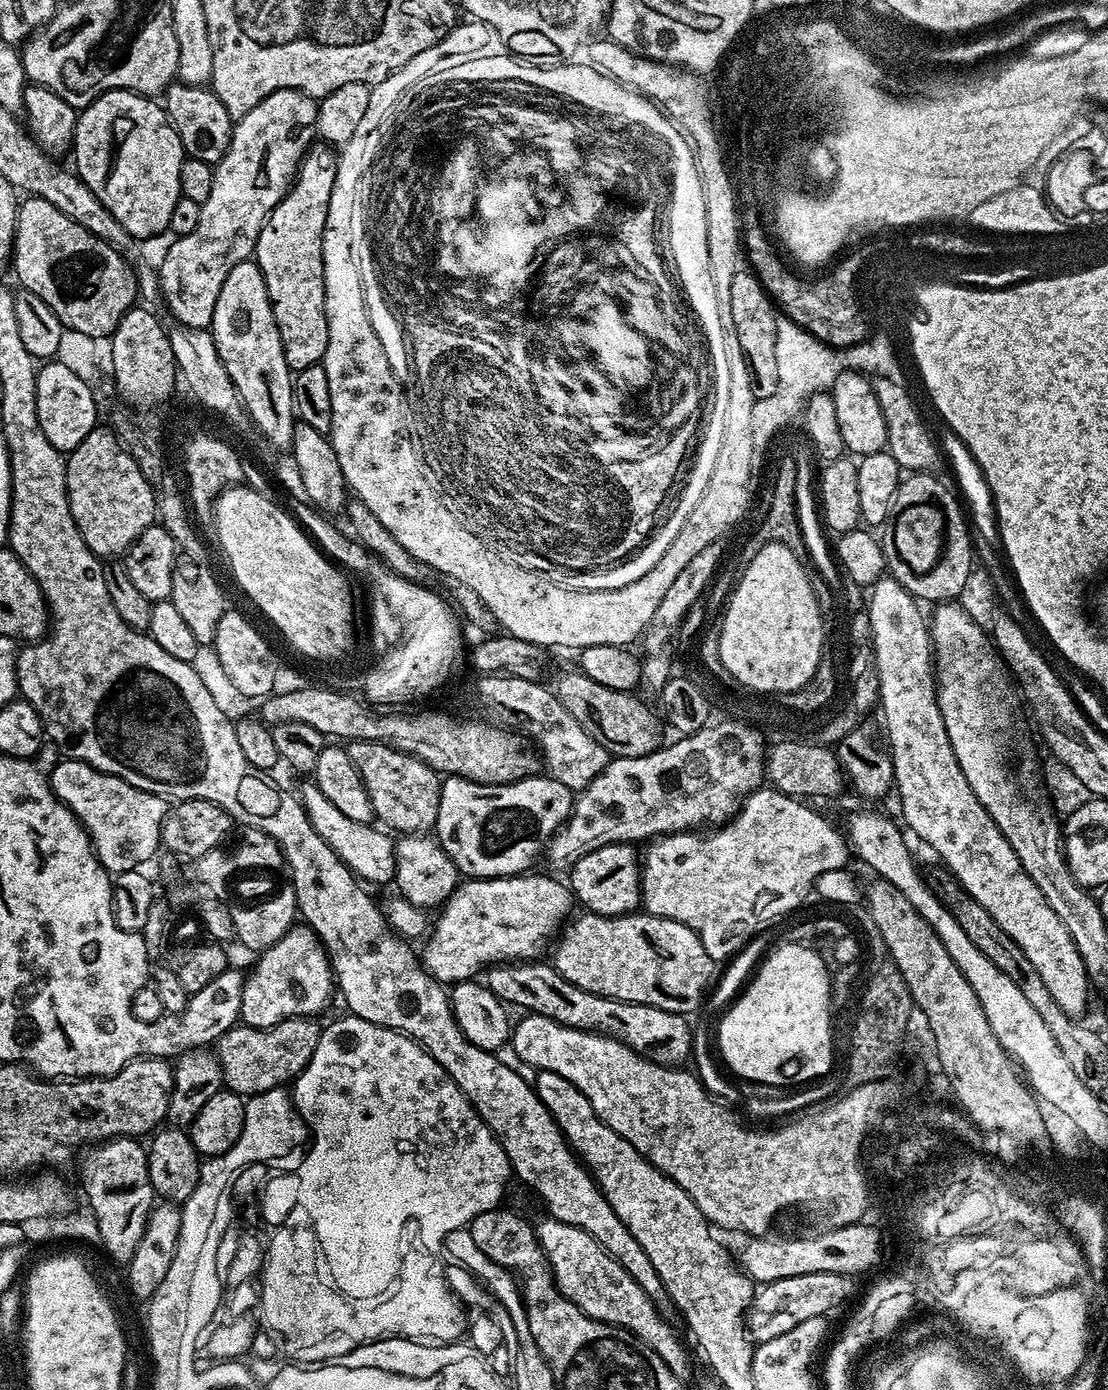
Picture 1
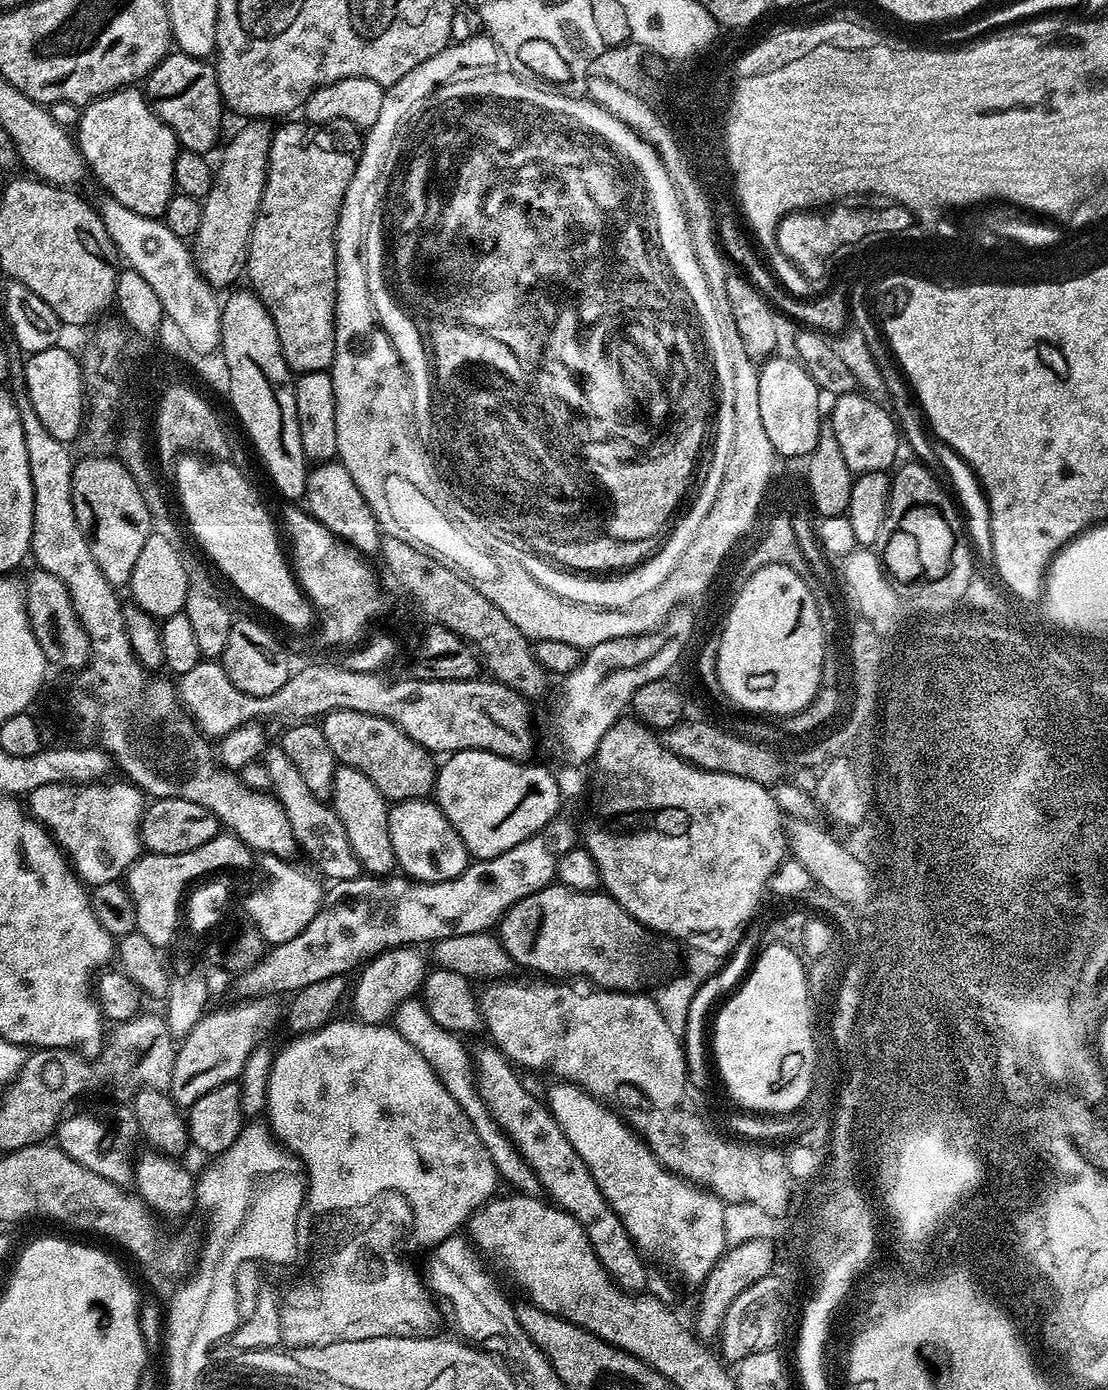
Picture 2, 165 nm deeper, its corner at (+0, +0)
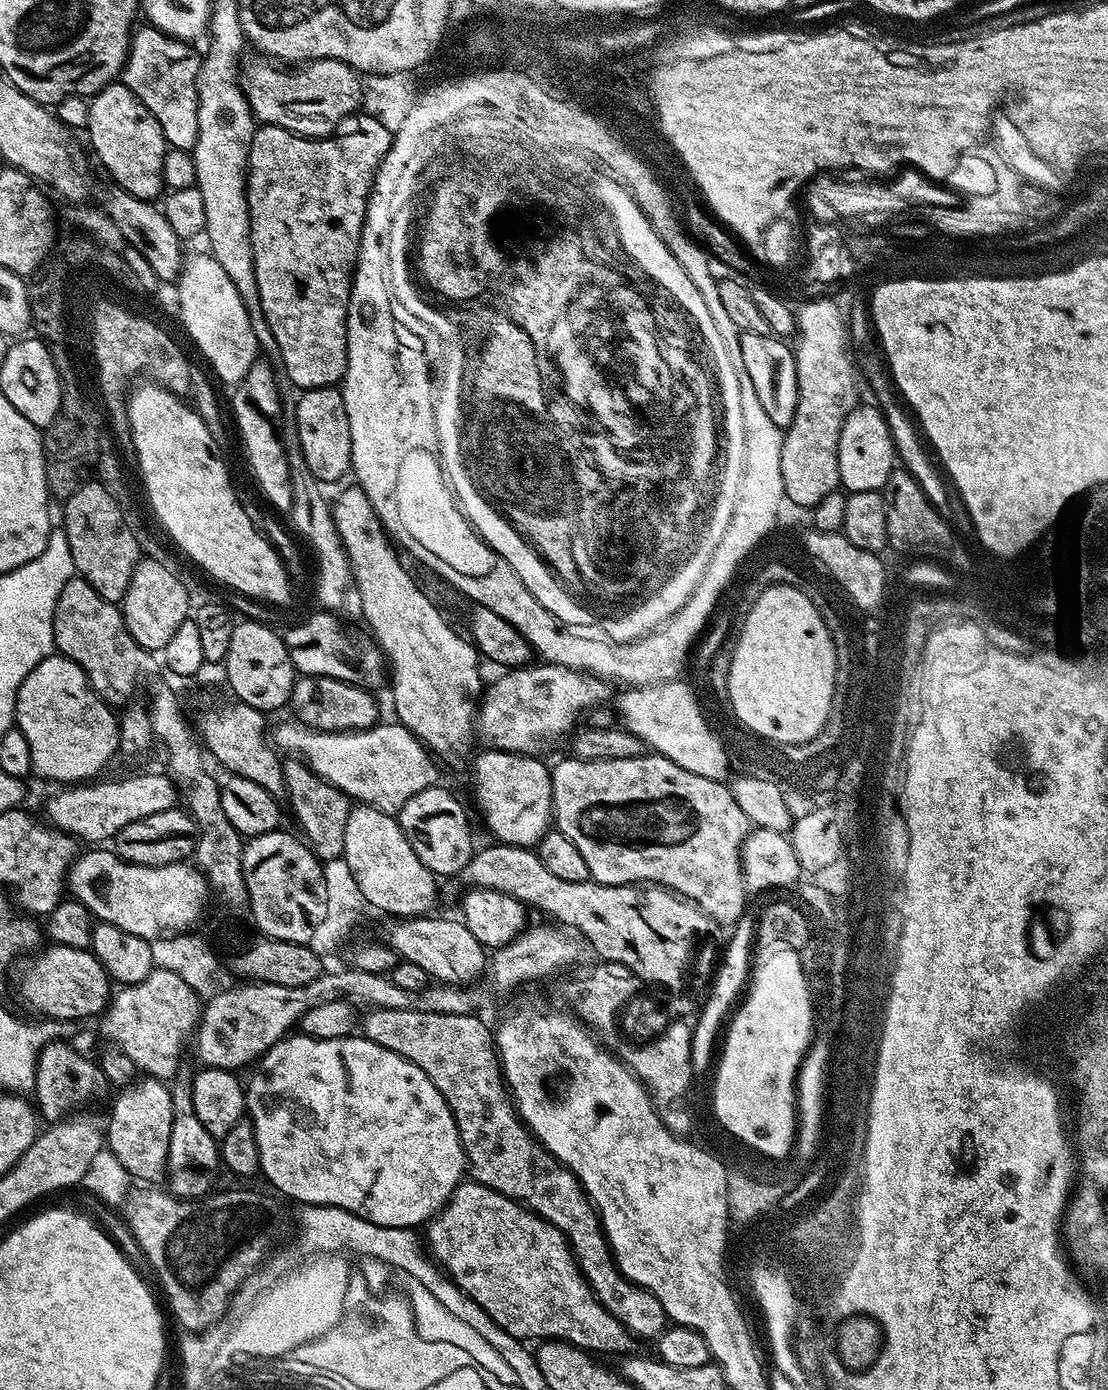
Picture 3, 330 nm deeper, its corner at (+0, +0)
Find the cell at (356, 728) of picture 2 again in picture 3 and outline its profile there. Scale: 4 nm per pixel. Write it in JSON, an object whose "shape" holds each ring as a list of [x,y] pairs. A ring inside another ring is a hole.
{"shape":[[[297,675],[292,684],[290,701],[291,715],[307,728],[319,732],[360,732],[363,728],[373,728],[381,719],[380,704],[371,696],[367,687],[358,684],[348,684],[345,680],[335,680],[325,676]]]}

